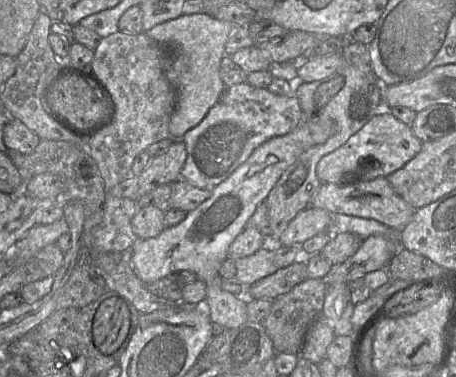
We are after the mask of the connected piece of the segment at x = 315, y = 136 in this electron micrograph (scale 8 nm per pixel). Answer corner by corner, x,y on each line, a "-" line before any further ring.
302,120
299,125
283,136
276,136
258,146
249,158
240,165
223,182
216,185
211,195
194,210
187,212
186,218
173,227
166,227
158,236
137,241
131,248
130,266
136,276
144,283
167,278
170,275
189,270
194,272
198,279
206,285
205,309
217,329
235,329
248,321
247,296
235,296
221,288
224,279
219,276
219,269
228,257
228,250
235,237
246,227
249,218
255,212
256,207
265,201
272,187
276,184
281,174
292,165
296,159
308,148
323,144
335,133
333,122
324,124

